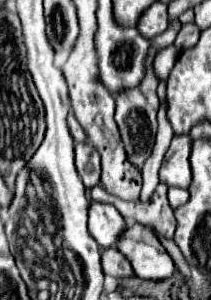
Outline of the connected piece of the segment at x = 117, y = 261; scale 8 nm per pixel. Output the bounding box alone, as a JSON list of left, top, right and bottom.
[102,248,134,278]

